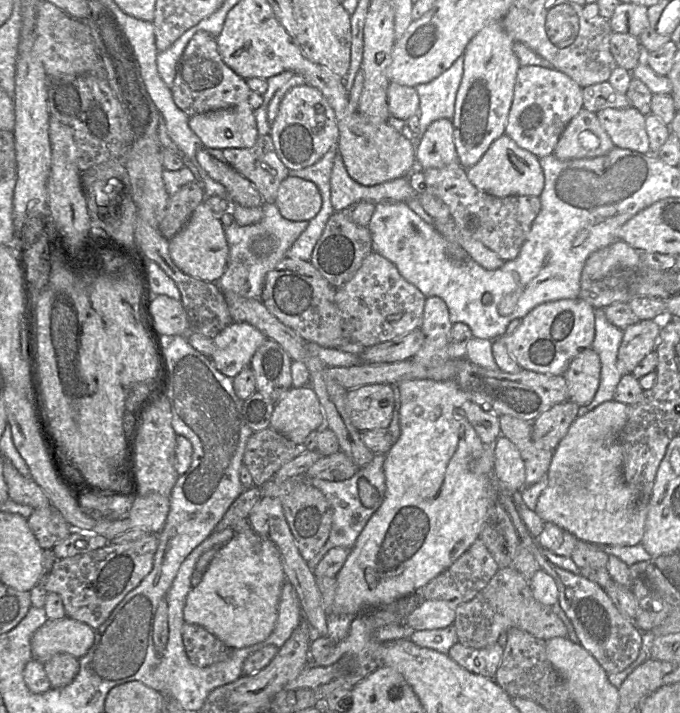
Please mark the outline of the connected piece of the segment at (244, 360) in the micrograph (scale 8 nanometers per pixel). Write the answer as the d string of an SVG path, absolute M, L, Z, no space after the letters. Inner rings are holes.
M232 322L213 340L214 351L210 359L224 375L234 378L250 365L256 350L267 337L247 322Z

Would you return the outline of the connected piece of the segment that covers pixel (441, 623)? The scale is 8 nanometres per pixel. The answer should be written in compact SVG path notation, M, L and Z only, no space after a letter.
M421 600L406 618L405 625L410 632L446 628L453 624L455 610L444 600Z

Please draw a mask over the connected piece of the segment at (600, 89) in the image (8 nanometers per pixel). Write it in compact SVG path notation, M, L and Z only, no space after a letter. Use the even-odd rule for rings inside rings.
M609 81L597 83L582 89L583 108L599 112L606 108L623 109L630 107L626 94L616 91Z

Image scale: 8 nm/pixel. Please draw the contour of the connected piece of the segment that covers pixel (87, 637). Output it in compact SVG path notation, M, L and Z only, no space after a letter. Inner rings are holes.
M64 617L47 621L31 638L33 659L44 664L58 653L67 653L80 659L92 647L95 630L84 622Z

